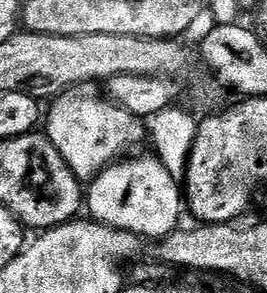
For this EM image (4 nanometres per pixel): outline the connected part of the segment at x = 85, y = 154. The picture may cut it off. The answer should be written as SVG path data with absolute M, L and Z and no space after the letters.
M92 83L75 86L61 93L46 109L46 135L50 143L58 147L58 155L66 159L70 171L74 171L74 175L84 183L91 182L107 165L121 160L129 151L135 150L132 149L135 145L146 141L145 122L130 111L121 109L96 89L99 88Z

